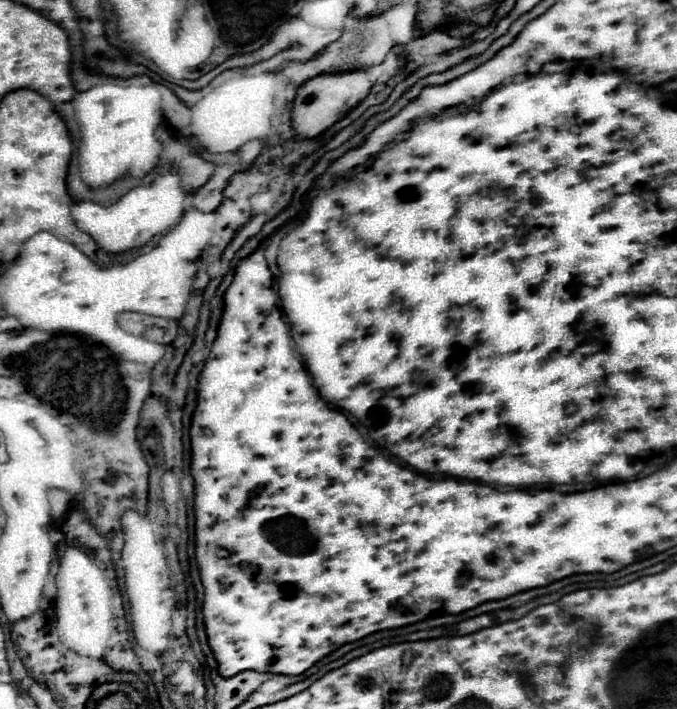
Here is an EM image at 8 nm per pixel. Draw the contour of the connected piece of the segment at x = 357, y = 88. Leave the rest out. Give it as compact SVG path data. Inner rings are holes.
M360 68L360 70L346 70L334 74L318 74L308 82L304 82L296 90L294 108L292 108L292 126L296 138L314 138L322 134L326 128L330 128L334 122L338 122L348 110L352 110L358 102L362 102L368 96L379 74L380 70Z

